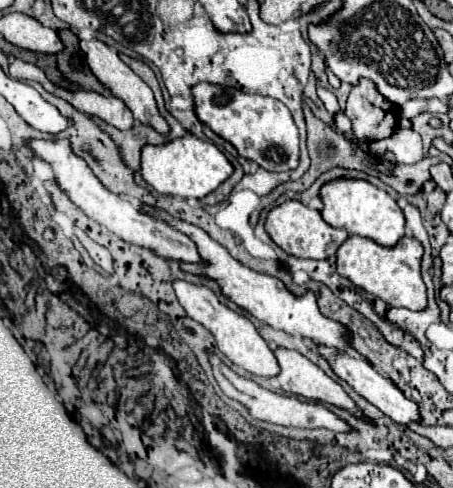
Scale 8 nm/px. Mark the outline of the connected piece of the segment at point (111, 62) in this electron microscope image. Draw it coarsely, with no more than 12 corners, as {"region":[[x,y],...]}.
{"region":[[81,40],[87,64],[135,120],[171,132],[153,90],[99,40]]}

